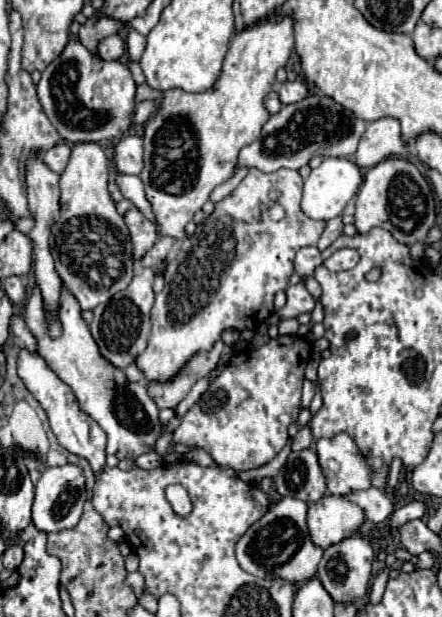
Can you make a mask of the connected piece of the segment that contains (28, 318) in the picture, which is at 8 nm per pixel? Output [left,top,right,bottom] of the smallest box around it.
[22,284,160,460]

